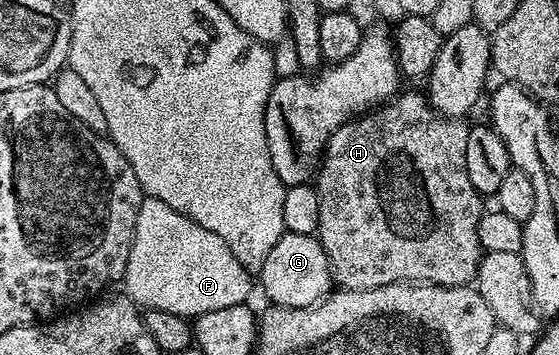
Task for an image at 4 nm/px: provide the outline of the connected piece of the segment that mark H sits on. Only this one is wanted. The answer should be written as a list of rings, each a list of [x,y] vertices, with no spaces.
[[[403,90],[382,106],[360,115],[356,119],[347,121],[327,139],[327,146],[323,150],[317,175],[313,180],[315,193],[321,202],[321,218],[319,219],[317,239],[329,258],[334,283],[340,289],[352,288],[364,292],[365,290],[373,290],[377,286],[389,286],[404,282],[444,284],[447,288],[457,288],[470,285],[474,281],[475,272],[479,268],[479,259],[483,257],[484,253],[477,238],[477,226],[485,211],[485,205],[483,205],[485,200],[479,195],[473,182],[469,182],[469,174],[465,170],[465,146],[467,145],[469,128],[463,123],[462,119],[439,115],[422,91],[406,92]]]

